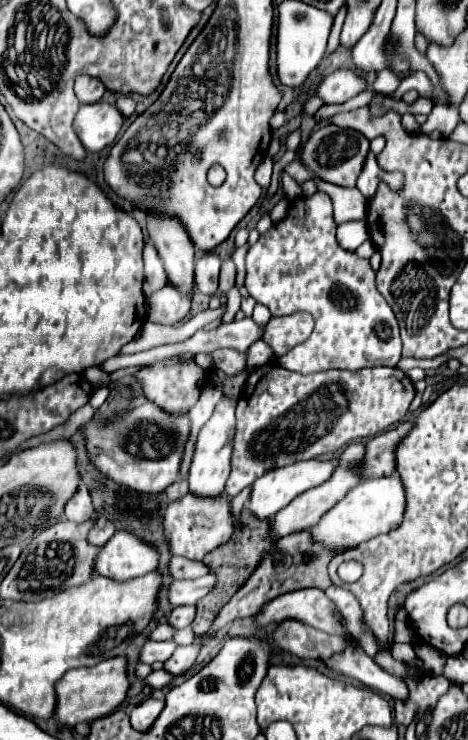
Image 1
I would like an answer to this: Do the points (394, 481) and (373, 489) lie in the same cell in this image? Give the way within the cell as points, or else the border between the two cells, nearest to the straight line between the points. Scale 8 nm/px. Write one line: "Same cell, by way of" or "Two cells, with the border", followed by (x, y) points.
Same cell, by way of (386, 491)

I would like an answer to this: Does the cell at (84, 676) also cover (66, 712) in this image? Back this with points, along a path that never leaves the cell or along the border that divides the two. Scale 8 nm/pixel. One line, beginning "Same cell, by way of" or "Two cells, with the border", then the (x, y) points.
Same cell, by way of (83, 704)

